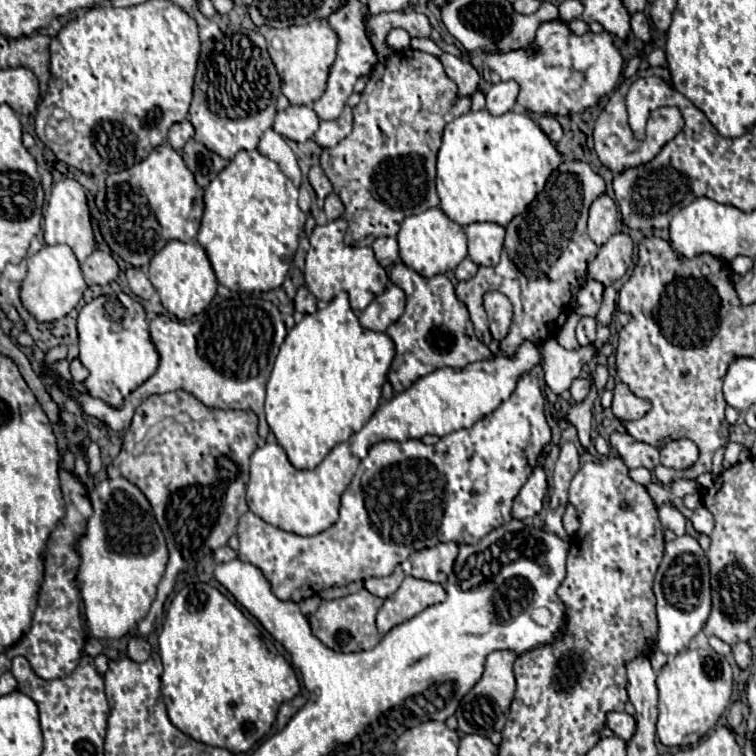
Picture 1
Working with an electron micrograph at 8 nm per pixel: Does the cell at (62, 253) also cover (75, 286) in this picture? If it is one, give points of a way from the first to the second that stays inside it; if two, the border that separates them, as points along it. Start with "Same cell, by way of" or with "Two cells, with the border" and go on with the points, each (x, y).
Same cell, by way of (71, 270)

